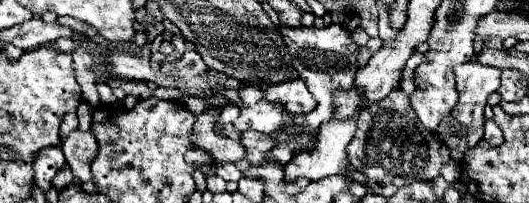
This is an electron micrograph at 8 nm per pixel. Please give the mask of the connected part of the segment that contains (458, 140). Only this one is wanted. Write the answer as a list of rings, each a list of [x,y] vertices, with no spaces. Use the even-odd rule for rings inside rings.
[[[468,62],[468,64],[458,64],[454,68],[456,74],[456,90],[460,94],[458,104],[452,108],[452,112],[440,122],[438,126],[438,136],[442,136],[440,140],[444,144],[448,144],[448,148],[460,148],[460,150],[468,150],[472,146],[478,144],[478,140],[484,134],[484,106],[486,106],[486,98],[498,90],[500,86],[500,68],[492,68],[492,66],[480,66],[478,62]]]

